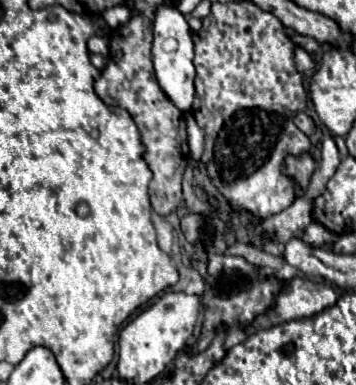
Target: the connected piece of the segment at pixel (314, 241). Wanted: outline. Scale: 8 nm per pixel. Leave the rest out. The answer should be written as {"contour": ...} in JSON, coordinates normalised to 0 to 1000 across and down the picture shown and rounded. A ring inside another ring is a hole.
{"contour":[[[874,577],[868,592],[857,592],[851,613],[846,613],[857,629],[868,623],[874,639],[907,639],[907,634],[935,634],[941,629],[941,608],[930,608],[924,597],[913,597],[907,587],[896,587],[896,577]]]}

